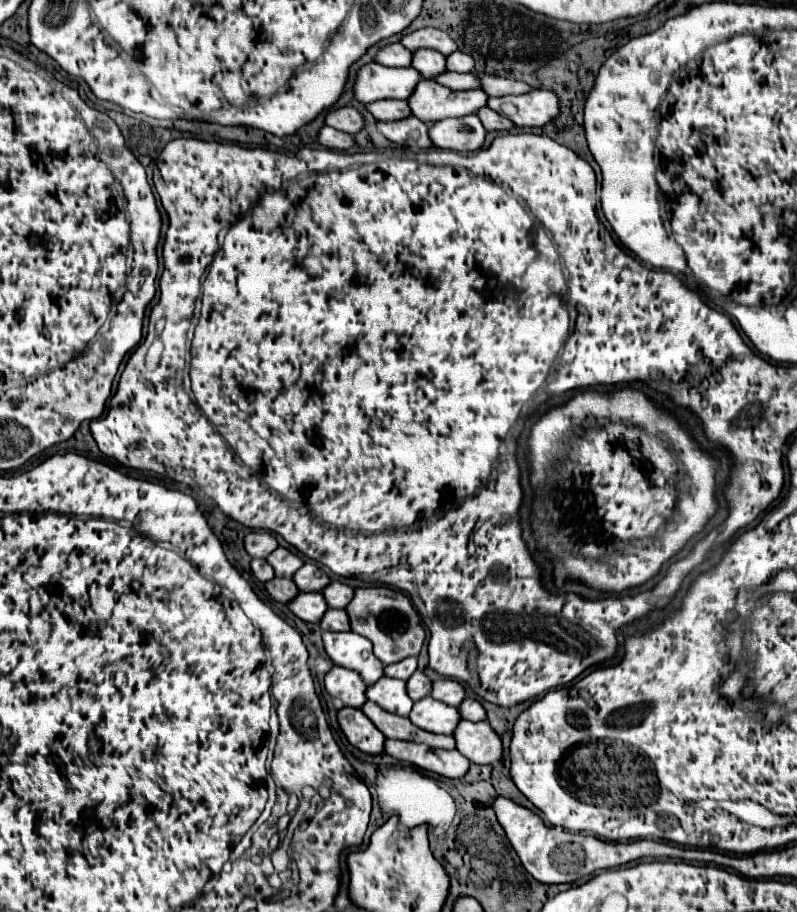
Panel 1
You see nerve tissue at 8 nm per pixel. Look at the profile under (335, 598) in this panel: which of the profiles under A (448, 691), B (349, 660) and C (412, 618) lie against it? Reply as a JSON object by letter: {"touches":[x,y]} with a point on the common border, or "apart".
{"A":"apart","B":"apart","C":{"touches":[351,599]}}

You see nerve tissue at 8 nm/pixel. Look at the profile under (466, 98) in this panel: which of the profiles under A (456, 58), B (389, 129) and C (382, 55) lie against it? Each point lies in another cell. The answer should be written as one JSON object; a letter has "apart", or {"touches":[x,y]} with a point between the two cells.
{"A":"apart","B":{"touches":[419,119]},"C":"apart"}

